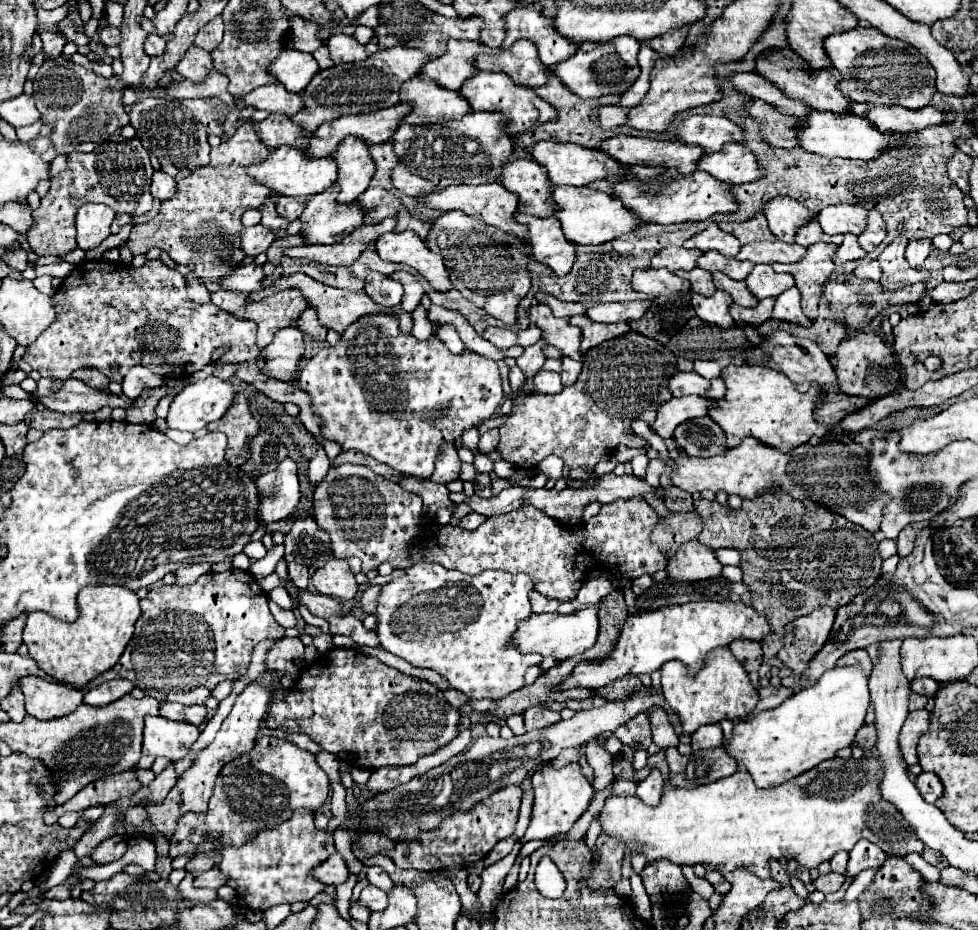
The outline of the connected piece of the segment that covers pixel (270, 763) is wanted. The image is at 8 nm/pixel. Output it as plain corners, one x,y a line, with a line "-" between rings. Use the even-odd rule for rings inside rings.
260,737
250,753
226,763
218,773
214,795
208,801
208,811
186,813
178,819
176,833
170,839
170,857
192,855
198,845
206,841
212,841
216,847
242,847
250,835
280,825
298,809
318,811
326,803
328,791
330,781
312,753
286,739
-
214,833
220,833
220,837
214,837

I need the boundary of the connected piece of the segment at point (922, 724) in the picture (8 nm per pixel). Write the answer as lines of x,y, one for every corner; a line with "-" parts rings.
920,709
920,711
912,711
902,727
902,753
906,753
908,765
918,763
916,745
920,741
920,735
928,729
928,723
930,723
930,713
926,709

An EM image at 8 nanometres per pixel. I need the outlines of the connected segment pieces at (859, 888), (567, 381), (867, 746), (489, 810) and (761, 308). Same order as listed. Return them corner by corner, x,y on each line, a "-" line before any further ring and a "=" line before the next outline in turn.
866,869
866,871
862,871
862,873
850,883
850,887
848,887
846,895
844,895
844,901
854,901
856,897
860,897
860,893
862,893
864,889
868,889
868,885
874,881
876,873
878,873
878,869
=
564,357
562,359
562,373
560,373
564,385
574,385
574,381
580,375
580,369
582,369
582,361
574,361
570,357
=
864,725
858,733
856,733
856,741
854,741
864,753
868,753
874,743
876,743
876,731
874,731
874,725
=
518,785
504,787
494,795
480,801
468,813
456,813
450,819
444,819
436,831
424,833
414,841
400,841
396,843
394,851
384,851
400,869
418,869
418,871
432,871
432,869
446,869
450,865
468,865
472,861
484,859
492,847
510,837
516,827
518,809
520,809
522,791
=
766,299
766,301
758,301
758,305
754,309
742,309
740,305
730,305
730,315
734,317
734,321
738,325
760,325
764,321
770,319
774,307
774,299

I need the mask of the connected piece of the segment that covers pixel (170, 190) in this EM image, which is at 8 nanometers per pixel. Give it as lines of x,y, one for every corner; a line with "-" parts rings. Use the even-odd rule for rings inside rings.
156,171
152,177
152,189
150,191
152,191
152,197
158,201
170,199
176,193
176,181
174,181
174,177
166,175
164,171

